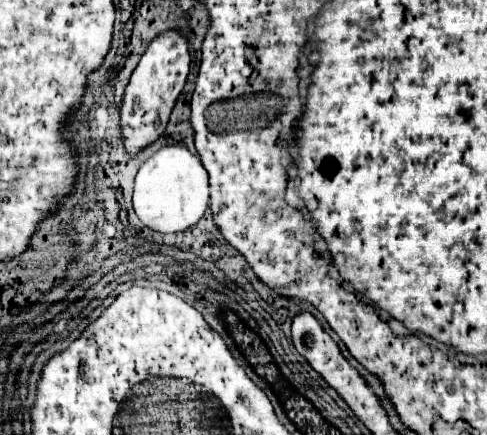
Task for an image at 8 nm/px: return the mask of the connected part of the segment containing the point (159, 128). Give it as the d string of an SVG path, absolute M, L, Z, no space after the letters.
M168 31L158 35L150 43L150 47L142 55L138 67L130 77L120 107L120 135L128 157L134 157L164 133L170 121L170 113L178 101L178 95L184 89L188 69L190 69L190 55L188 55L188 41L184 35L180 35L178 31Z

